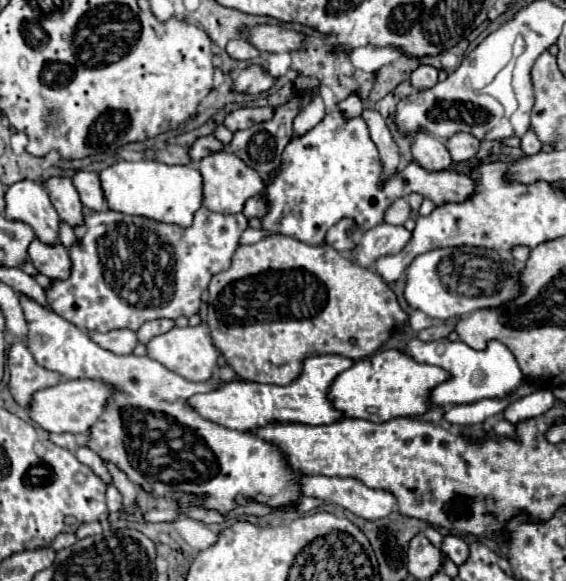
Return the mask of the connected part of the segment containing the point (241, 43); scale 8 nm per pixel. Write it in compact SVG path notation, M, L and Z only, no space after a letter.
M237 38L237 40L231 40L227 44L227 52L231 58L235 60L253 60L259 56L259 50L245 38Z

